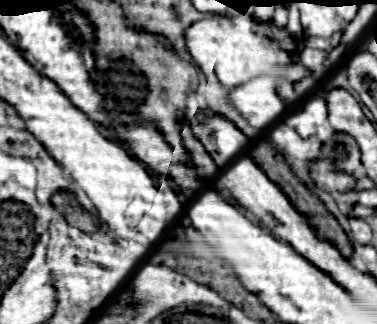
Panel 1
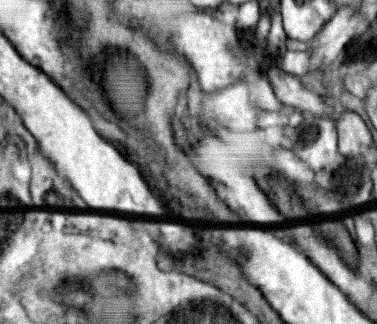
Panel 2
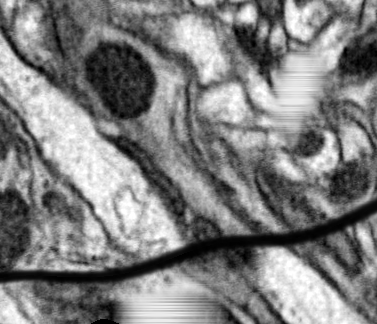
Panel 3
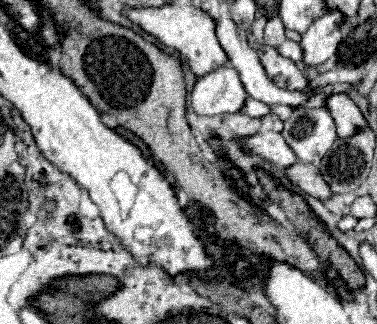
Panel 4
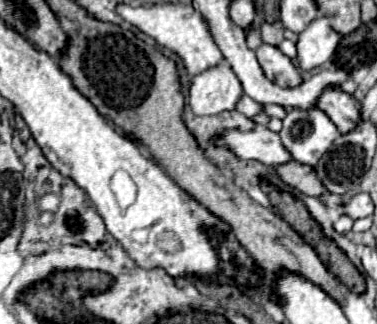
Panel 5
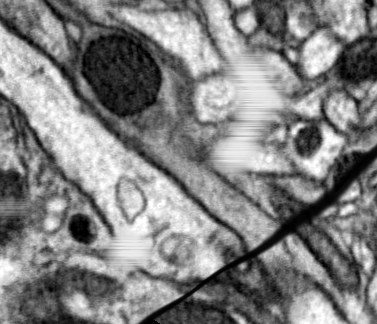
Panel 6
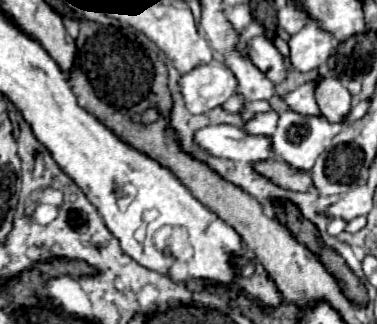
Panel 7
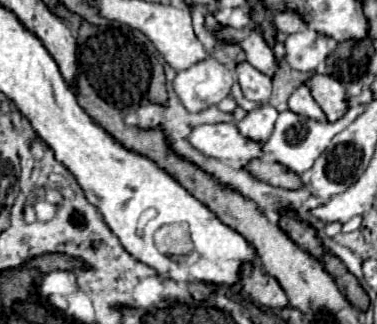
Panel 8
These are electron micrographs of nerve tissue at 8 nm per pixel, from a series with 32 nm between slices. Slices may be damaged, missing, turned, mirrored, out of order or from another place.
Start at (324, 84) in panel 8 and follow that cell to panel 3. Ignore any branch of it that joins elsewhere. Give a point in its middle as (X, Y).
(357, 148)

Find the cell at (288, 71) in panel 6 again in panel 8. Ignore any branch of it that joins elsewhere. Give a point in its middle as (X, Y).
(262, 57)

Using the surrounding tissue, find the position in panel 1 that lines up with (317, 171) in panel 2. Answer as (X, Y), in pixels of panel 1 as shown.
(306, 140)

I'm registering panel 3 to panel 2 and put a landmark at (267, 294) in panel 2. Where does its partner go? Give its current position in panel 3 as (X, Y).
(266, 296)

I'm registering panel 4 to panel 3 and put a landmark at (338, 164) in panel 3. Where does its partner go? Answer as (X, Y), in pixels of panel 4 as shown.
(333, 144)

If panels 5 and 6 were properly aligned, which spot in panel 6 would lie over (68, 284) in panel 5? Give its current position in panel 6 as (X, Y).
(75, 293)

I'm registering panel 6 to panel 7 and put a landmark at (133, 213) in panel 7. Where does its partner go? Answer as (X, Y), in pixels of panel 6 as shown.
(141, 222)

